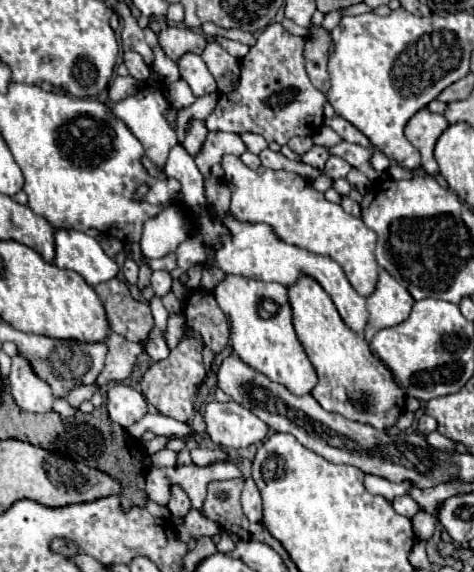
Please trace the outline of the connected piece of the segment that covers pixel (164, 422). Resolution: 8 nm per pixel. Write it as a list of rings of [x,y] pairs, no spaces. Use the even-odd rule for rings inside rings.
[[[146,413],[140,421],[136,421],[134,425],[130,425],[126,429],[134,439],[142,439],[144,431],[154,431],[156,435],[164,435],[164,437],[178,437],[178,439],[192,439],[194,443],[202,445],[202,435],[196,433],[188,423],[180,423],[176,419],[170,419],[170,417],[164,417],[160,413],[156,415],[150,415]]]

